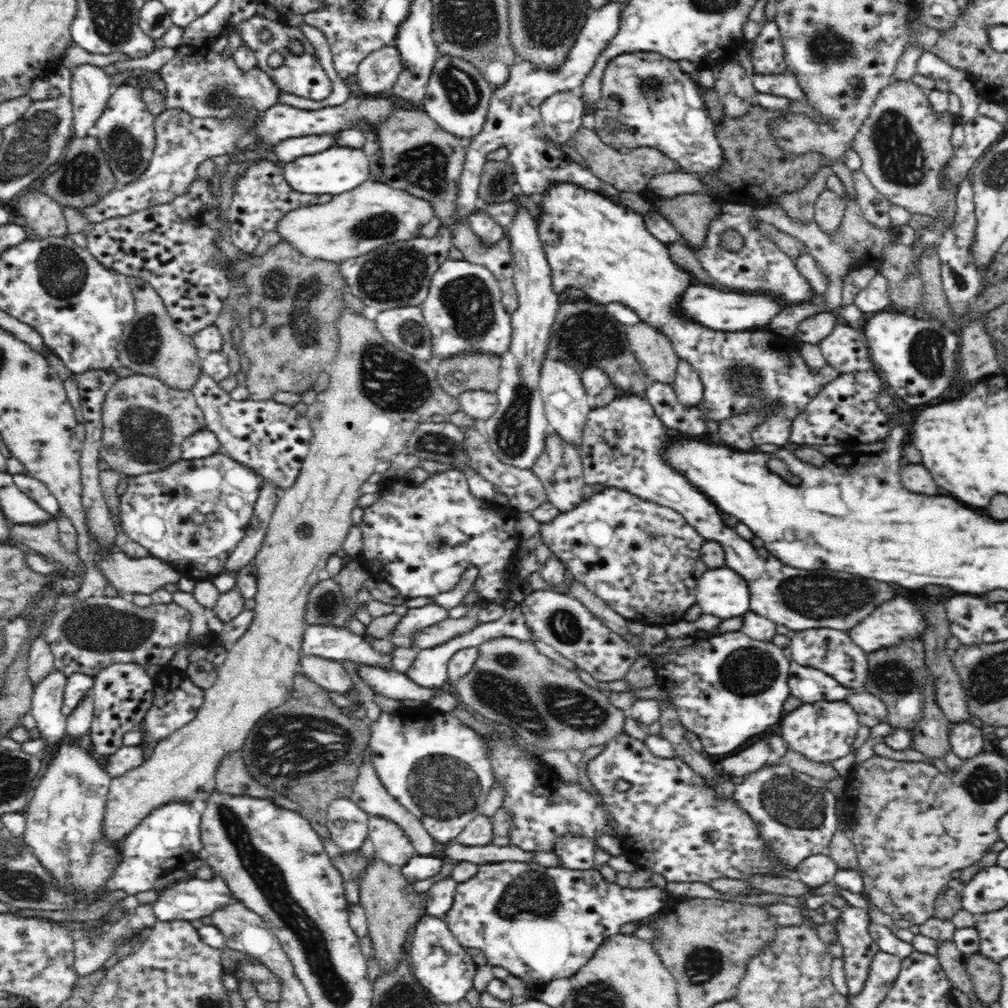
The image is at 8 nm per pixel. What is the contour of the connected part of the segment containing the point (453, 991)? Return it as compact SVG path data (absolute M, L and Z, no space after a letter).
M427 914L422 916L408 940L406 952L413 975L429 992L435 1003L452 1004L458 1002L472 990L472 981L478 966L442 918Z

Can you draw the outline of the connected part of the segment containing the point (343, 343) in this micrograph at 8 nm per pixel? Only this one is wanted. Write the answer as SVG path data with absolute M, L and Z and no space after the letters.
M346 307L336 320L336 328L339 344L337 354L327 368L329 385L307 406L305 414L312 428L308 455L304 457L296 482L280 492L262 548L254 556L257 590L253 598L252 624L242 638L227 648L224 665L216 670L218 678L213 687L205 690L203 706L196 719L157 743L152 755L140 766L111 780L101 825L104 840L108 838L116 842L124 838L158 807L172 802L207 802L212 792L217 791L216 771L219 764L228 754L242 750L252 728L268 712L278 711L293 687L294 676L301 672L303 634L307 627L304 611L307 610L309 592L324 575L330 554L341 549L343 540L351 530L353 523L350 516L362 495L360 486L374 472L385 467L394 455L404 452L416 424L430 421L436 414L447 418L461 410L457 397L450 396L439 385L434 363L420 360L390 344L378 332L374 320Z

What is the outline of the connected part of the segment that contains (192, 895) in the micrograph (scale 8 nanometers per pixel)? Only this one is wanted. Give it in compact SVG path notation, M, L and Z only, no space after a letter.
M192 874L192 878L177 881L175 885L162 891L152 905L158 921L184 920L192 922L203 916L210 916L214 910L230 904L231 901L234 901L232 891L225 880L220 878L220 875L216 874L210 880L203 880Z

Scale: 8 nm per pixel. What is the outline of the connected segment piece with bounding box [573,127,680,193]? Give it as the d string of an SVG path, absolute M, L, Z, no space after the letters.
M580 127L576 132L573 132L573 142L575 142L573 149L582 156L582 160L586 161L592 174L602 183L612 185L618 191L647 192L650 180L657 174L680 171L676 163L655 148L642 146L627 152L614 151L600 140L594 130L586 127Z

